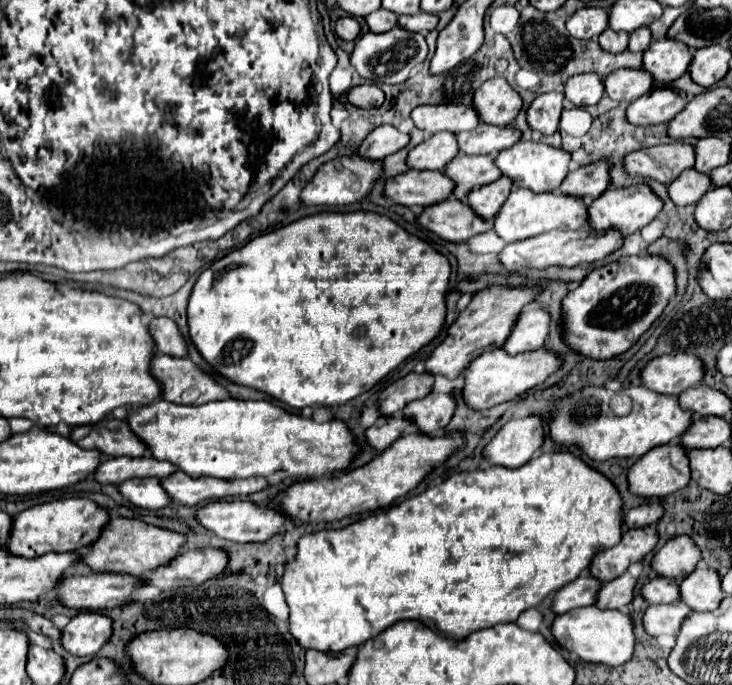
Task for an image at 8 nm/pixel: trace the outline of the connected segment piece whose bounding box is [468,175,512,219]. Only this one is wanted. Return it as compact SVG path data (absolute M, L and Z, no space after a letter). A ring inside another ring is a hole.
M502 175L498 181L474 189L468 195L468 203L480 217L494 219L496 211L500 211L500 207L508 199L510 191L512 191L512 179L506 179L506 175Z

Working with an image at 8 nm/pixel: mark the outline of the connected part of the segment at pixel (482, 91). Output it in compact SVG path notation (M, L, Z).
M496 77L476 89L472 107L484 123L508 125L520 113L522 99L504 77Z

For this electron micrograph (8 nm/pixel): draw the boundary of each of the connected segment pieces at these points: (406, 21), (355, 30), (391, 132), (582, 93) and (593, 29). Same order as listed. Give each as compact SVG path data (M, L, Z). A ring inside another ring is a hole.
M416 13L416 15L400 15L398 23L408 29L408 31L416 31L416 33L428 33L432 29L436 29L438 25L438 15L430 15L430 13Z
M344 17L336 21L336 33L344 41L356 41L360 35L360 23L354 17Z
M380 125L364 139L358 153L368 159L384 159L386 155L392 155L406 147L408 141L410 135L398 131L394 125Z
M584 73L568 79L566 99L574 105L596 105L604 95L604 79L598 73Z
M600 7L578 9L566 23L566 29L576 39L594 39L608 27L608 13Z

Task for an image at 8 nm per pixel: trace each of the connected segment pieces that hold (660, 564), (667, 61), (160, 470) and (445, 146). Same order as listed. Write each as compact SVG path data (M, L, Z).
M678 535L678 537L670 539L654 555L652 567L664 577L682 581L696 569L700 559L702 559L700 547L692 539L688 539L688 535Z
M670 37L654 41L644 51L644 67L654 75L656 81L664 83L684 75L686 69L690 67L690 61L692 61L690 47Z
M106 457L94 477L100 483L124 483L134 477L170 477L178 469L172 463L154 457Z
M440 131L432 135L432 139L416 145L408 155L408 167L412 169L438 169L442 171L456 155L458 155L458 139L456 133Z

